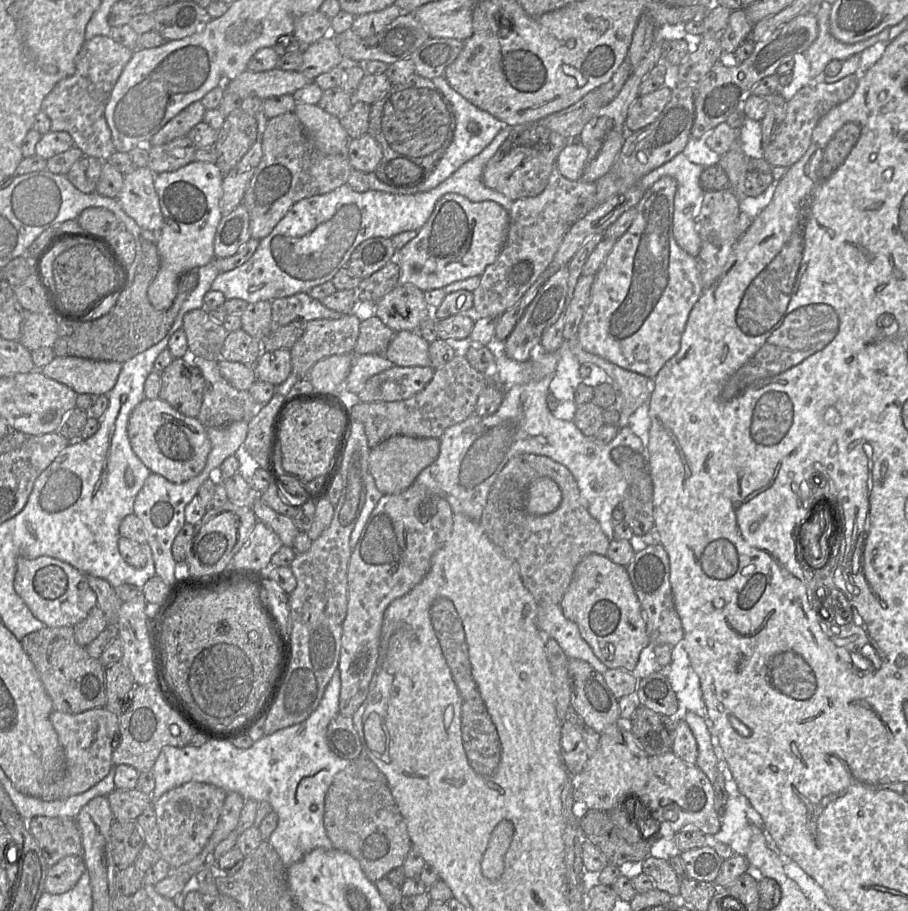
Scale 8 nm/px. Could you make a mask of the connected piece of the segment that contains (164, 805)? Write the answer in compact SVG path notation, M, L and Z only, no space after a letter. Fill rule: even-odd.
M188 782L165 792L152 806L160 841L157 853L171 867L179 867L196 857L208 842L218 823L228 792L207 783Z

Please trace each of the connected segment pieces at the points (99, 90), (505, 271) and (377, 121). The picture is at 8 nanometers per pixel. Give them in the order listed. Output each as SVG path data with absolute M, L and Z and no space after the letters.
M96 35L86 40L76 57L75 73L59 81L42 102L41 112L49 117L51 130L68 132L75 146L86 156L108 160L115 152L105 109L110 94L132 55L132 50L110 36Z
M557 168L551 173L546 188L537 196L514 200L509 214L506 240L496 260L488 265L480 276L479 286L472 291L473 309L481 318L499 317L517 303L531 285L551 265L566 233L581 216L582 204L596 193L596 183L581 178L576 181L562 176Z
M417 73L404 83L392 84L383 98L370 105L368 133L381 145L383 157L373 172L376 177L391 186L413 186L426 180L452 142L455 131L455 115L449 101L434 85Z

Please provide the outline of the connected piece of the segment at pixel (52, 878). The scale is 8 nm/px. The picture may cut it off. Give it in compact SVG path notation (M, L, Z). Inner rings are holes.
M81 855L67 856L49 867L45 879L45 892L63 894L71 890L85 872Z

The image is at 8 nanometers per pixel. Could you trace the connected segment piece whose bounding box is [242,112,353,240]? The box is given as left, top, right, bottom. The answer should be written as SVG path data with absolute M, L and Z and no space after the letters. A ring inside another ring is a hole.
M292 112L267 120L262 150L263 156L242 201L250 217L251 237L259 240L272 232L295 203L346 184L353 170L347 155L317 151L308 140L299 118Z

